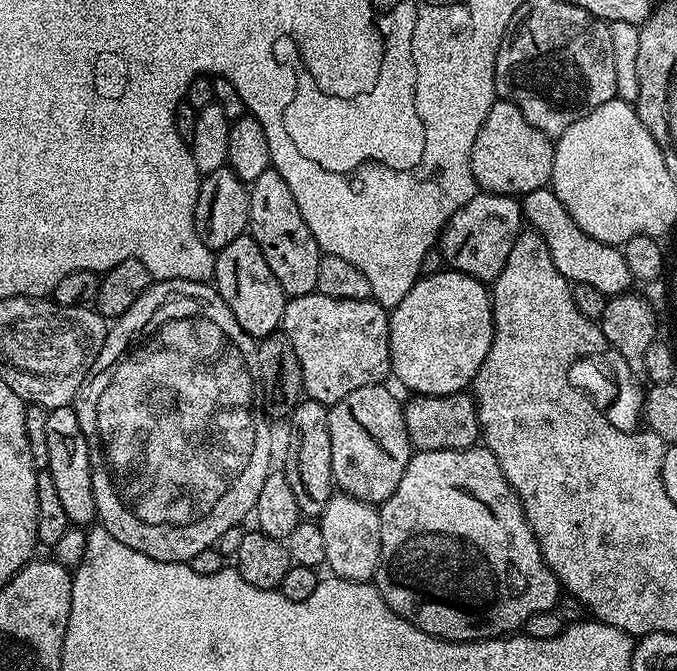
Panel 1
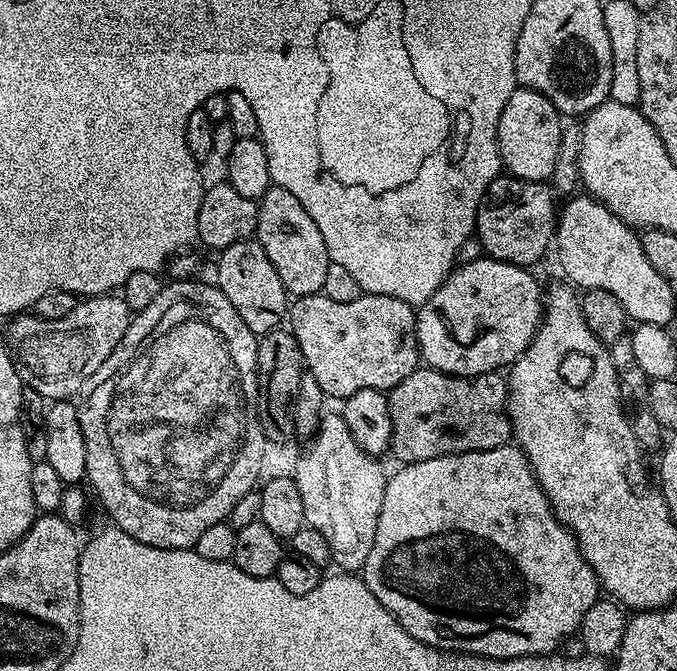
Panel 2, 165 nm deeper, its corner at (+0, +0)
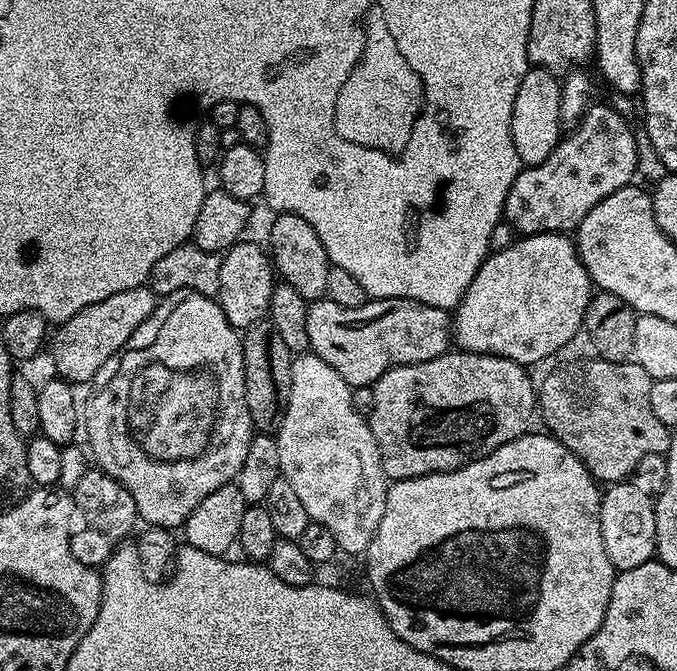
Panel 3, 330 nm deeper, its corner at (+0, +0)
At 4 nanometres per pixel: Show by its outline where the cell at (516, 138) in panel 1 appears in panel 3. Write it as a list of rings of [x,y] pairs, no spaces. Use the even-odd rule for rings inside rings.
[[[529,67],[528,72],[522,78],[518,86],[518,94],[514,94],[514,114],[510,118],[510,134],[514,138],[514,148],[518,150],[521,165],[531,166],[546,162],[546,158],[550,158],[550,154],[562,139],[562,125],[559,120],[559,106],[562,97],[560,87],[561,81],[557,73],[548,72],[544,68]]]

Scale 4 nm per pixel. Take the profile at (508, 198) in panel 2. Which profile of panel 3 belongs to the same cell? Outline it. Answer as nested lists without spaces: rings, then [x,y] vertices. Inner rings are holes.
[[[593,103],[587,115],[573,127],[546,158],[546,162],[521,167],[504,203],[503,219],[520,236],[547,232],[575,233],[576,227],[614,190],[633,183],[640,148],[628,120],[608,104]]]

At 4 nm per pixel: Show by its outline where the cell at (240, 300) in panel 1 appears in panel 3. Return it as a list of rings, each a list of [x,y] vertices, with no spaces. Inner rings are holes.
[[[241,239],[240,243],[223,253],[215,299],[237,330],[247,330],[269,315],[273,287],[274,265],[269,253],[261,245]]]

